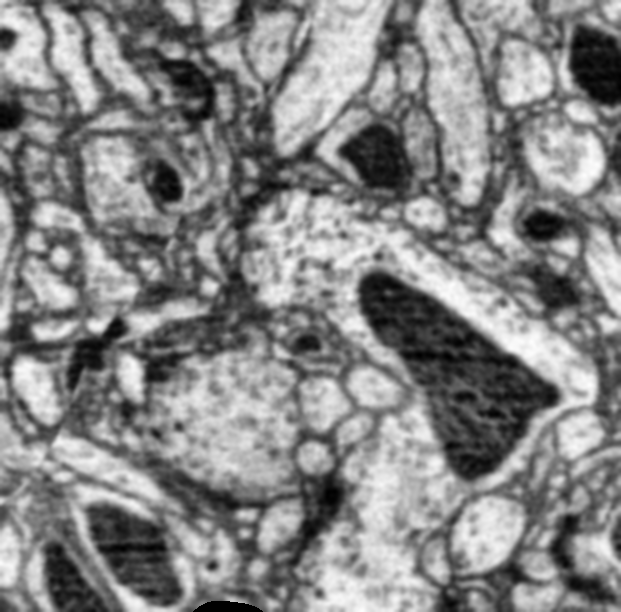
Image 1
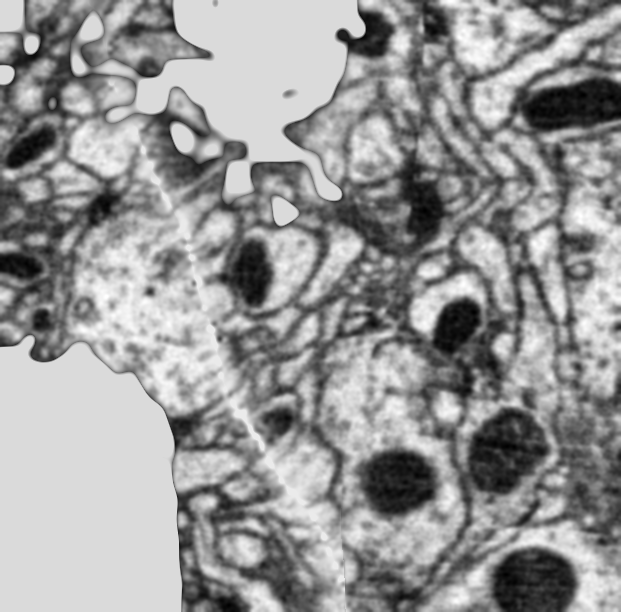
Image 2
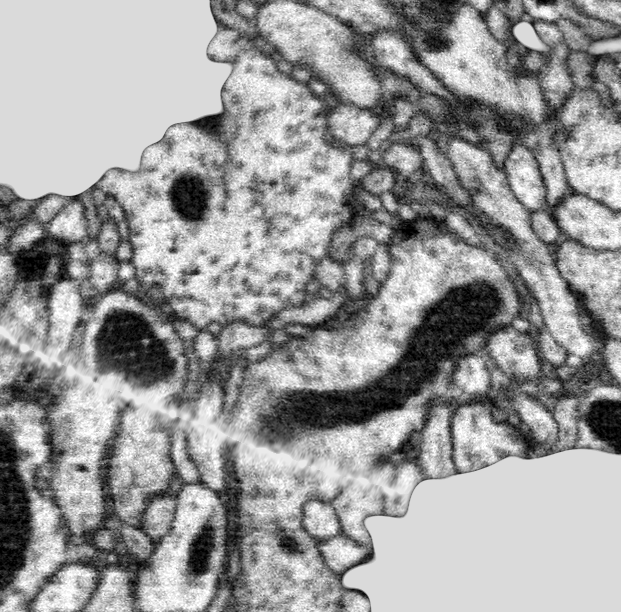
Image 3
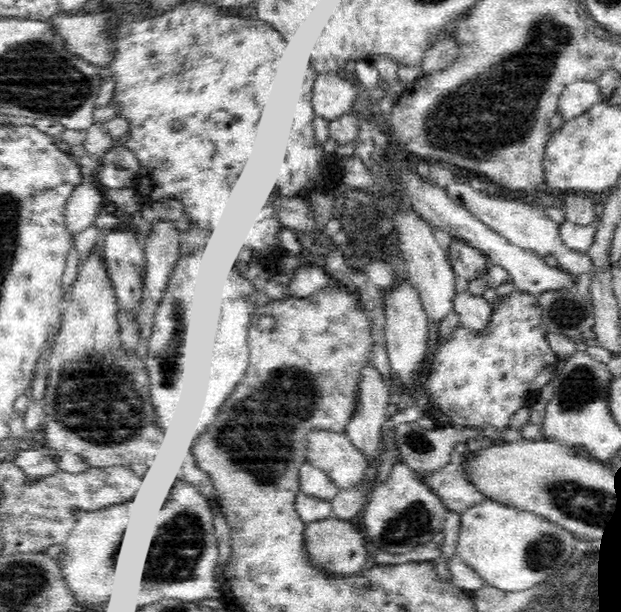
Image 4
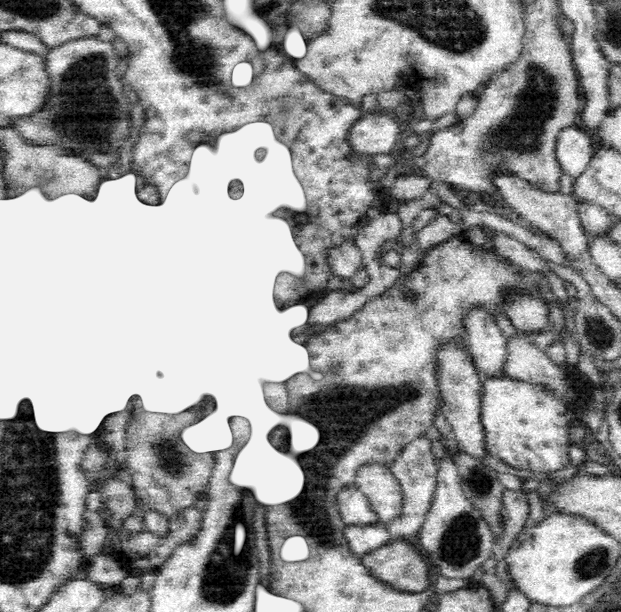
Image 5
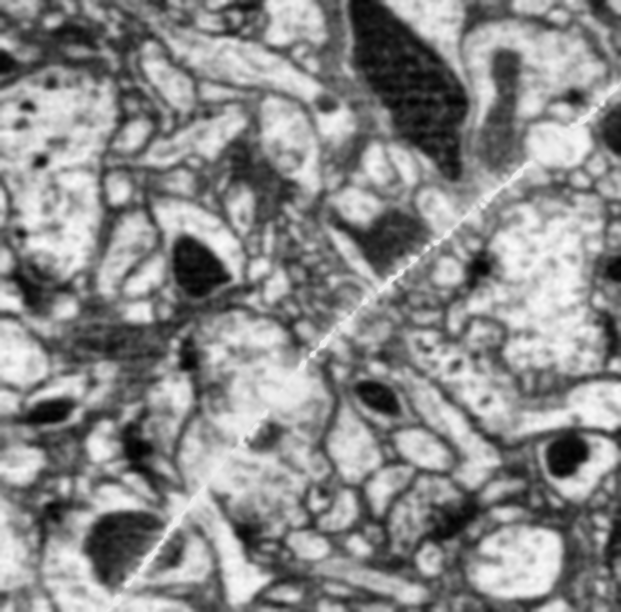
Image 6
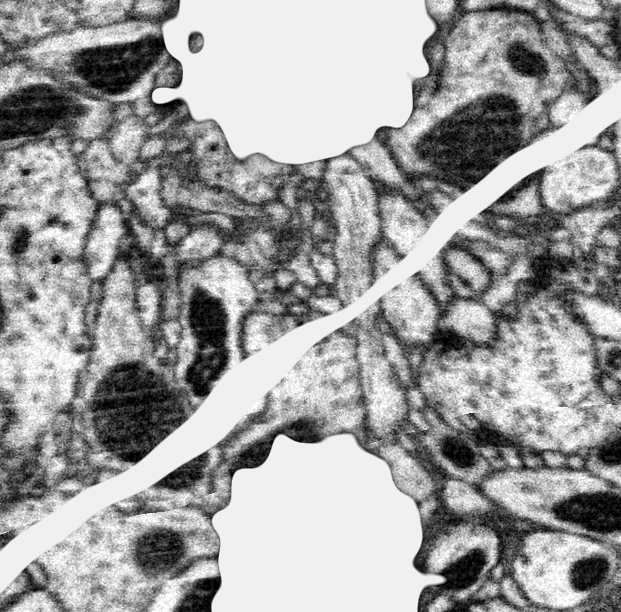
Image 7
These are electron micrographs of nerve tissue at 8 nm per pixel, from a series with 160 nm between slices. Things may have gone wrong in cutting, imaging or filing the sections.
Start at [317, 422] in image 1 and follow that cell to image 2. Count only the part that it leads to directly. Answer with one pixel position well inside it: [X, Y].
[301, 475]

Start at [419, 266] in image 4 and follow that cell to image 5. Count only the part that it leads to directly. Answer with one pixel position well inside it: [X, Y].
[487, 345]

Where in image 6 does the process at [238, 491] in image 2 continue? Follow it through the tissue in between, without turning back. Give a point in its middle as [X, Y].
[383, 491]

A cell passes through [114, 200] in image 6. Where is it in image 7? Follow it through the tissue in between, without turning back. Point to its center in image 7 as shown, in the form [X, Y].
[102, 248]

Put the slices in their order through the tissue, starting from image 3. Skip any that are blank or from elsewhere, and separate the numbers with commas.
3, 5, 4, 7, 2, 6, 1

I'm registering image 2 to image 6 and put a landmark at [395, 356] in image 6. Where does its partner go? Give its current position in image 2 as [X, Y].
[279, 373]

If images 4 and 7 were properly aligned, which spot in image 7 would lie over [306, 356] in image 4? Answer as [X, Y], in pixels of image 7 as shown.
[332, 387]

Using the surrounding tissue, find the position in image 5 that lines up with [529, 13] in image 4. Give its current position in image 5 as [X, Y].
[530, 53]

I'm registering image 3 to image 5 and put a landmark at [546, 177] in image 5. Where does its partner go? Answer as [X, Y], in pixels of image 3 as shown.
[501, 189]

